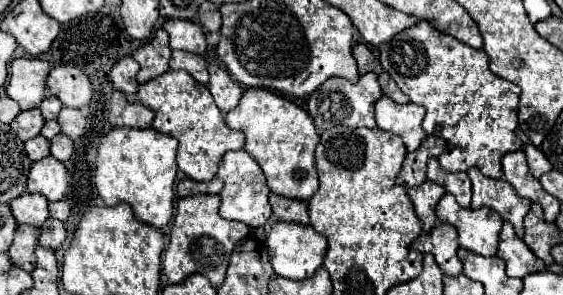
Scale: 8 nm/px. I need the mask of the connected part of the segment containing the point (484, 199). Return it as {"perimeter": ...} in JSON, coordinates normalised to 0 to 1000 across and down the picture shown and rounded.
{"perimeter":[[[837,566],[829,586],[833,586],[837,620],[840,620],[837,708],[872,702],[897,749],[904,749],[911,763],[911,776],[922,803],[929,803],[929,736],[936,729],[936,715],[943,702],[943,681],[925,675],[901,614],[861,600],[844,566]]]}

